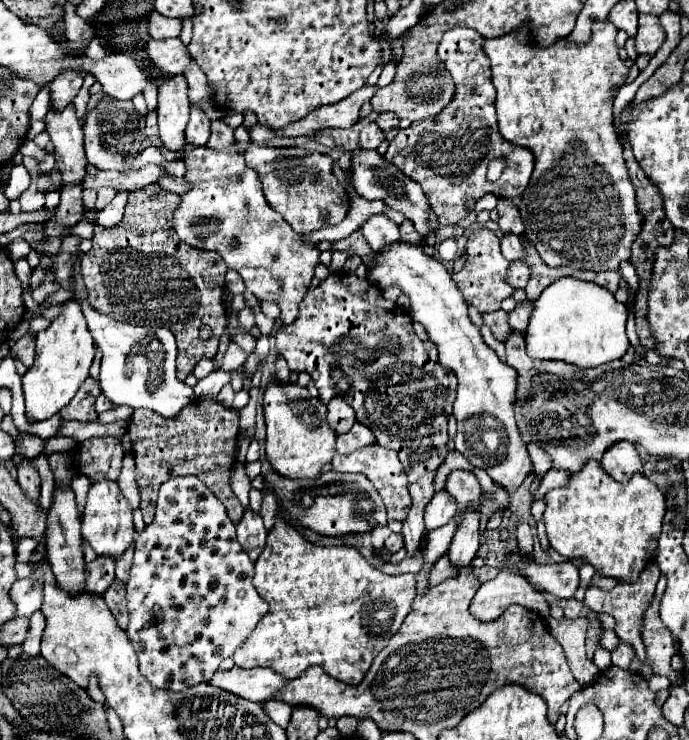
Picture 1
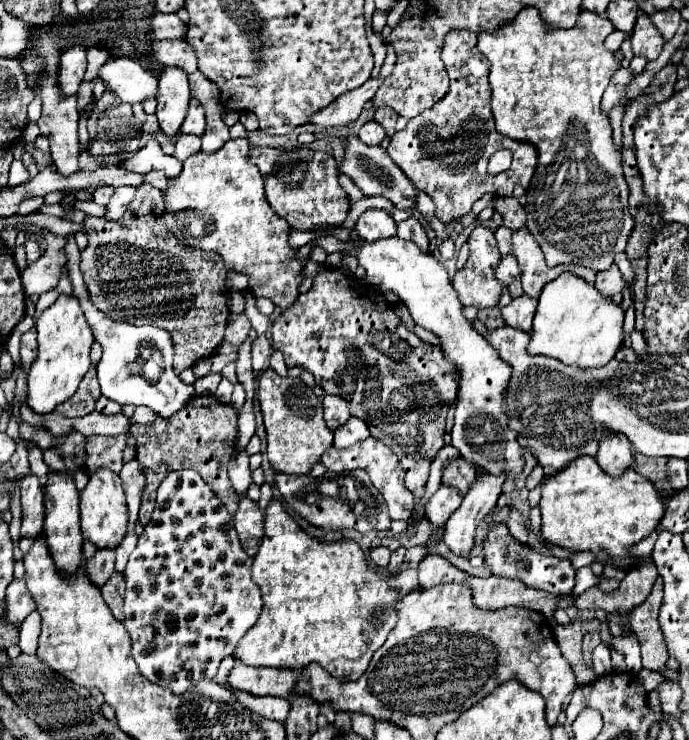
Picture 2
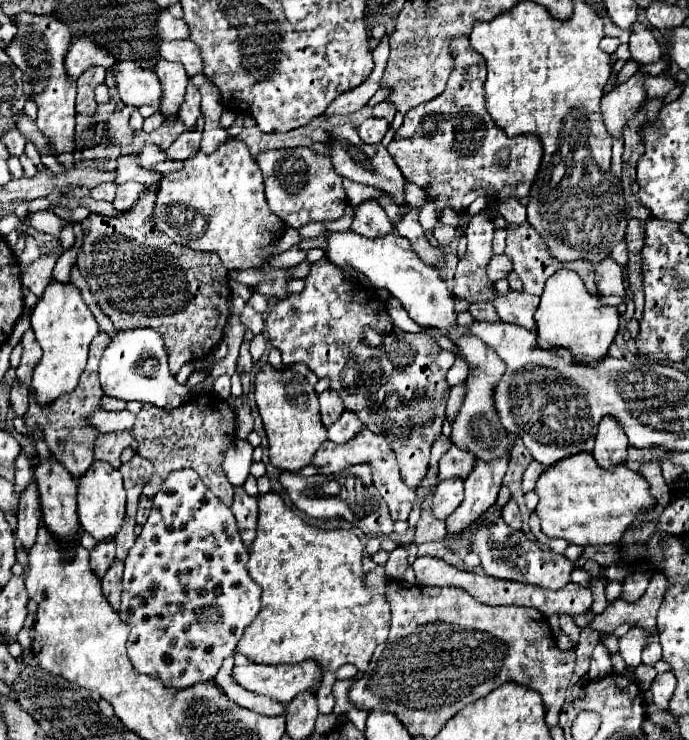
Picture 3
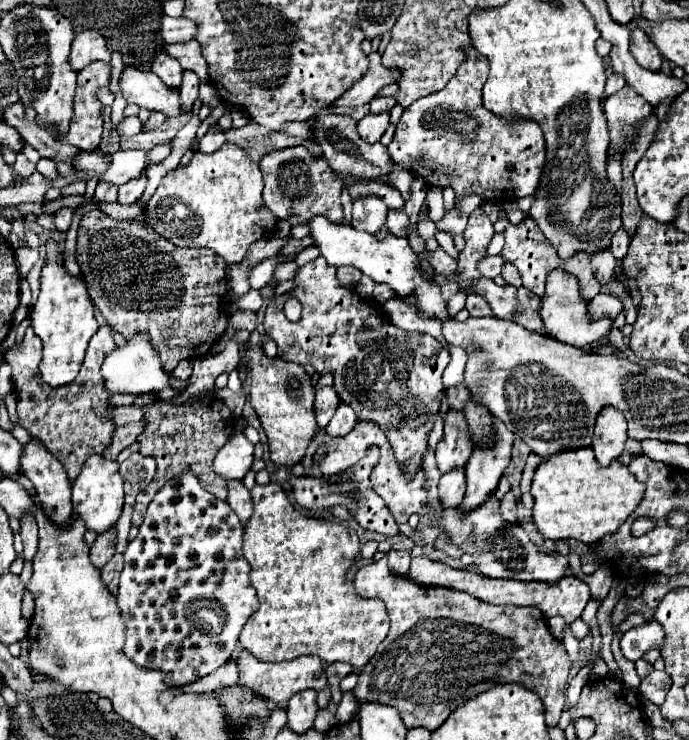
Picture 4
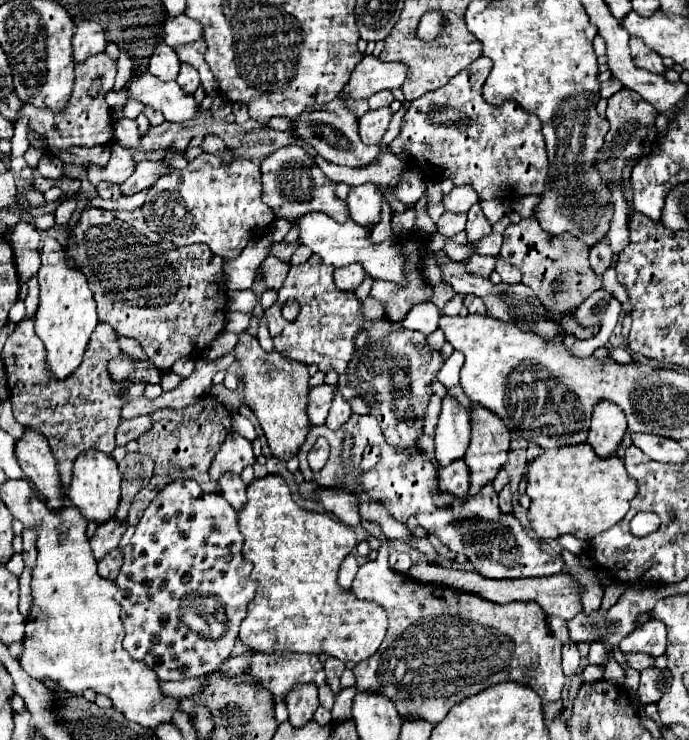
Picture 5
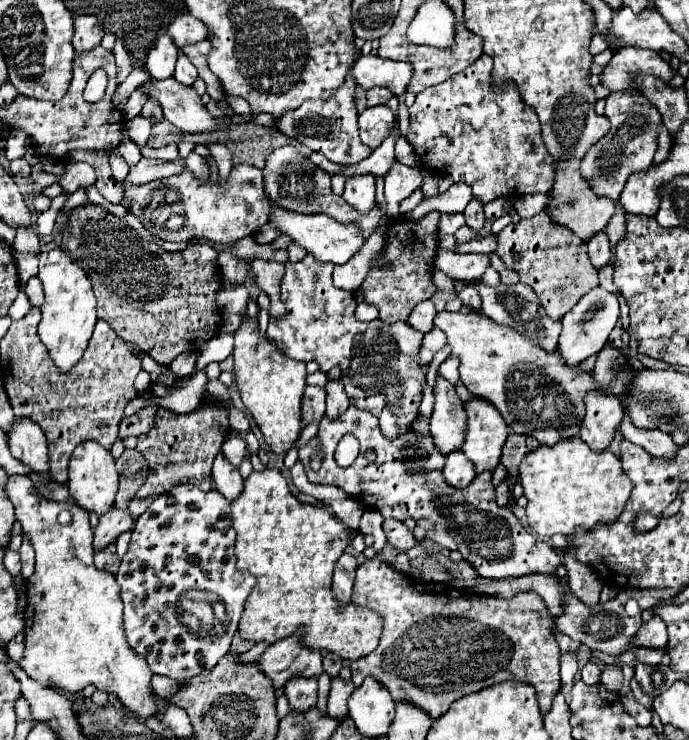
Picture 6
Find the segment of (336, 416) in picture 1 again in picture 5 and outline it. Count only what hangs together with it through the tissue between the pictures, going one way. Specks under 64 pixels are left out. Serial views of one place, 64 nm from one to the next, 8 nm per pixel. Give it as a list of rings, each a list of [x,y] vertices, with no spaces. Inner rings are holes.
[[[322,384],[322,386],[314,386],[310,388],[308,394],[308,420],[310,424],[324,424],[326,416],[328,416],[328,404],[332,402],[332,390],[334,386]]]

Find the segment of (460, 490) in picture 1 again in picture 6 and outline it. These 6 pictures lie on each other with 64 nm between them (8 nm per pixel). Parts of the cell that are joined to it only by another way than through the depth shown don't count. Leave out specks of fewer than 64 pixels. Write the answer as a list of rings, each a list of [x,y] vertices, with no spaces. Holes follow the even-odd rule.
[[[436,376],[434,386],[434,410],[430,416],[430,434],[436,440],[440,452],[452,452],[464,442],[464,404],[458,398],[454,384]]]

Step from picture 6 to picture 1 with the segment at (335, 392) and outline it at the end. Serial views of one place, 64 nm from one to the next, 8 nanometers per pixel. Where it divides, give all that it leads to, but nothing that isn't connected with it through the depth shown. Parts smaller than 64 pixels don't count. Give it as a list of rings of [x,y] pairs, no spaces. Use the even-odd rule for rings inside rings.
[[[354,422],[354,426],[346,434],[336,436],[336,450],[340,454],[348,454],[348,452],[362,448],[362,446],[368,446],[372,442],[376,442],[372,430],[366,428],[364,424],[360,424],[360,422]]]

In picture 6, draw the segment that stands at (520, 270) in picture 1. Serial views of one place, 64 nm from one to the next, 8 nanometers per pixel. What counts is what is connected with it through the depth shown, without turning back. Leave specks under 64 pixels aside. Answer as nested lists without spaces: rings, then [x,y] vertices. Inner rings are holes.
[[[442,248],[436,254],[436,268],[452,280],[480,280],[488,264],[486,254],[458,254]]]

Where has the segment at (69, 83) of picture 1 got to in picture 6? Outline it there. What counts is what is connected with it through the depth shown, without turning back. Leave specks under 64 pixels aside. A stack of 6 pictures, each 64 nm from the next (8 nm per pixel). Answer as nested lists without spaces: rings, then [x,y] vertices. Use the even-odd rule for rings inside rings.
[[[84,14],[84,16],[74,18],[72,46],[76,52],[84,52],[88,48],[94,48],[102,40],[102,36],[104,36],[104,28],[96,16]]]

